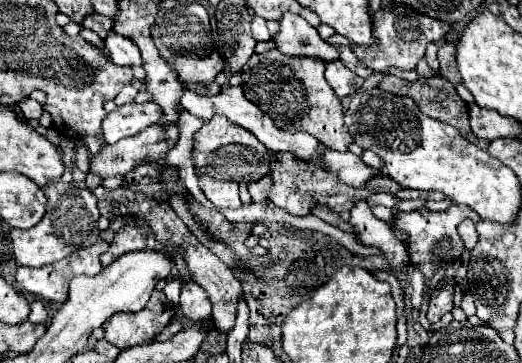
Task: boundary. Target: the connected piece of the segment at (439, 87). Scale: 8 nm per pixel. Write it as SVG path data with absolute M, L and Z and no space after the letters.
M383 74L383 80L379 82L379 88L385 90L385 92L391 92L391 94L397 94L397 96L409 96L423 110L423 114L427 114L427 116L431 116L431 118L435 118L439 122L447 122L447 124L455 126L463 134L463 138L467 138L469 142L473 142L473 144L481 146L483 150L487 150L489 142L487 140L479 140L479 138L475 138L475 134L471 134L469 106L461 100L461 96L457 94L455 86L449 80L445 80L441 74L437 74L437 76L429 78L429 80L421 78L419 82L413 82L413 84L407 82L407 80L401 80L401 78L393 76L393 74Z

